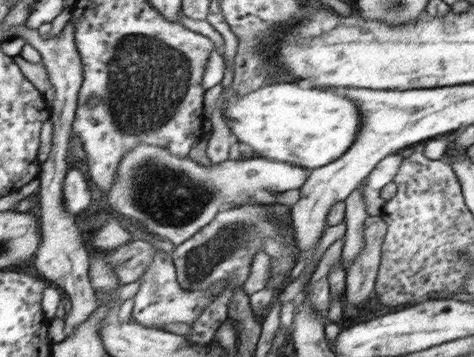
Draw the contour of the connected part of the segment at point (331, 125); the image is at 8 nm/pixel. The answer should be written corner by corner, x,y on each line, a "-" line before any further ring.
266,84
246,96
233,96
226,108
228,127
238,142
249,144
254,154
269,160
290,162
302,168
319,169
338,161
354,144
360,128
358,106
342,94
326,92
320,88
300,88
296,84

